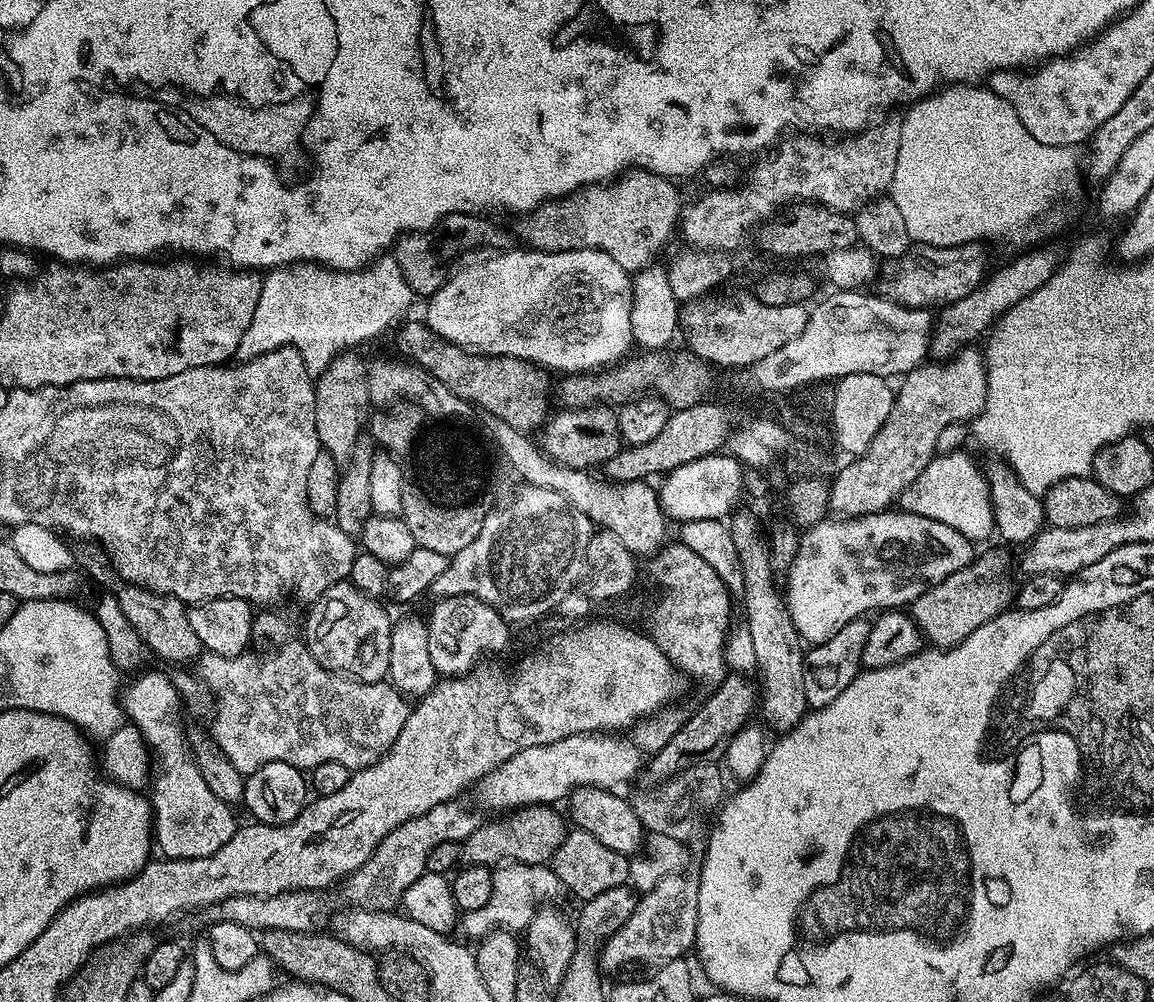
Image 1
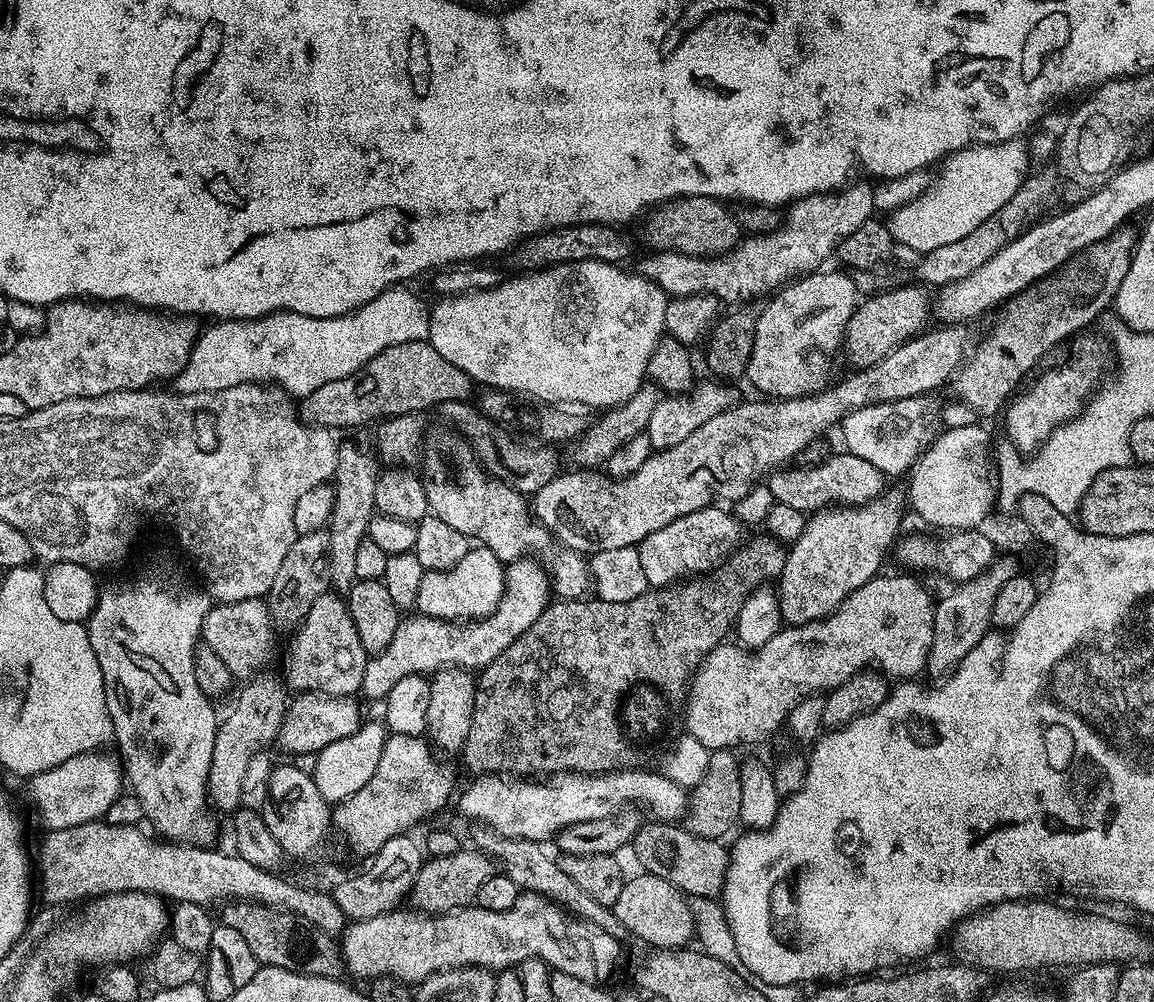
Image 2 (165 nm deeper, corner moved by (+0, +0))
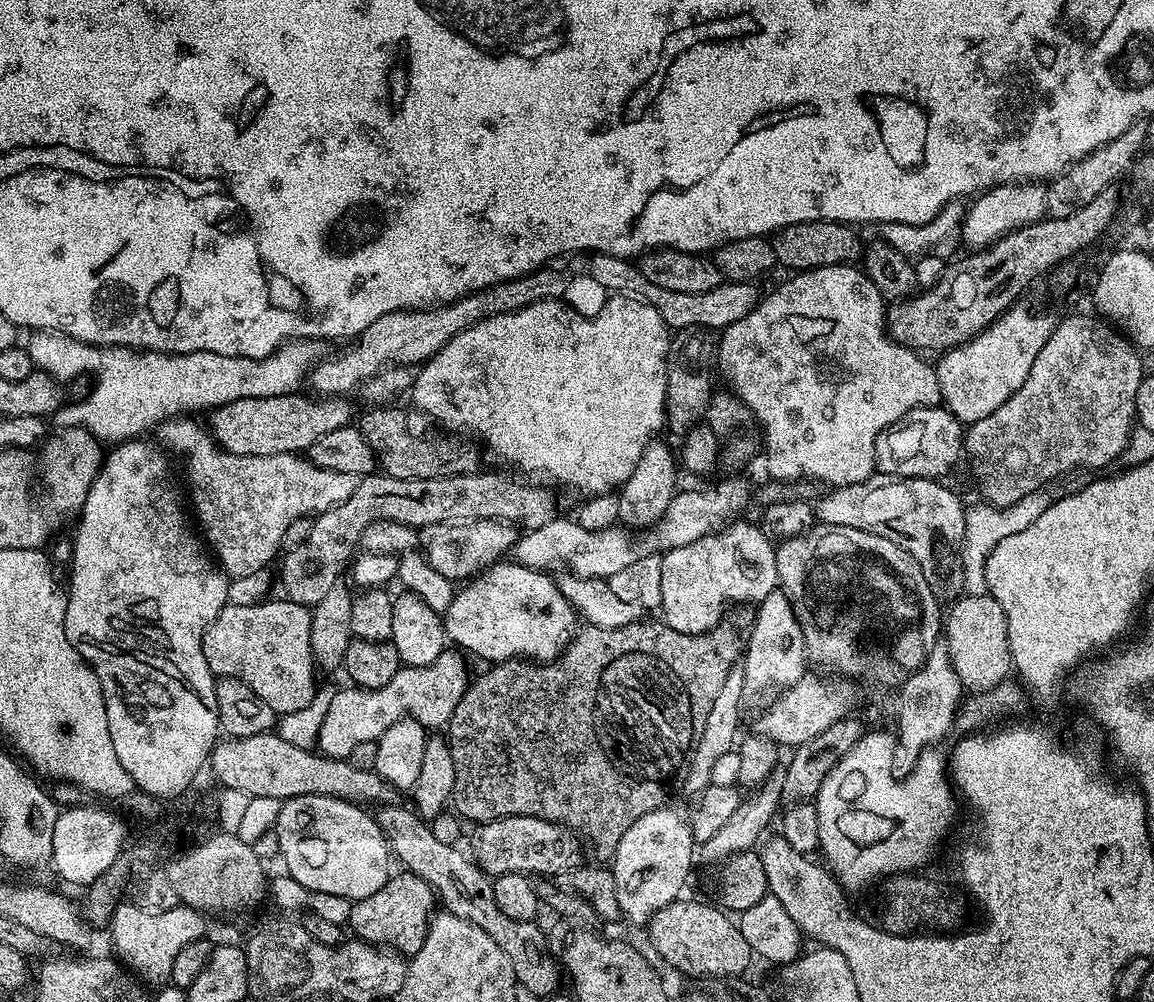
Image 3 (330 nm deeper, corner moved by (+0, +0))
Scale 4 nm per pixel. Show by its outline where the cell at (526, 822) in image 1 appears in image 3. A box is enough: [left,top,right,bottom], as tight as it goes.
[347,870,437,958]

